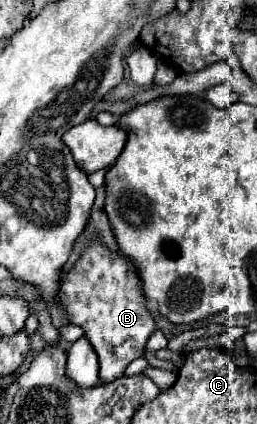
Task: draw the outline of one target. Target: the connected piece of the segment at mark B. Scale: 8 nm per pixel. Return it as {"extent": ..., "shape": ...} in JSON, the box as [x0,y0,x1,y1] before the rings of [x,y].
{"extent":[58,239,156,383],"shape":[[[92,239],[82,251],[76,265],[62,277],[58,289],[58,305],[72,325],[84,331],[100,361],[102,383],[124,377],[126,367],[144,355],[146,341],[156,331],[156,321],[146,307],[138,269],[122,253],[112,253],[102,241]]]}

